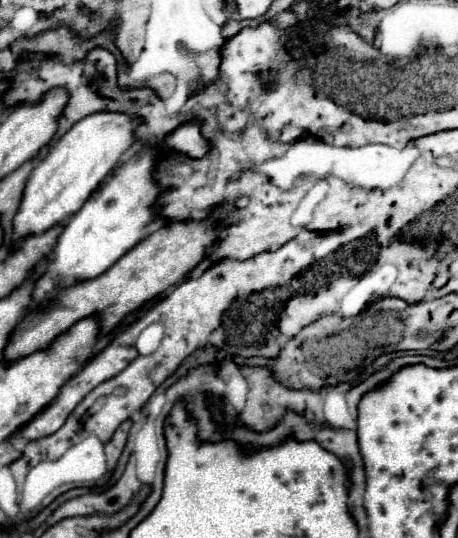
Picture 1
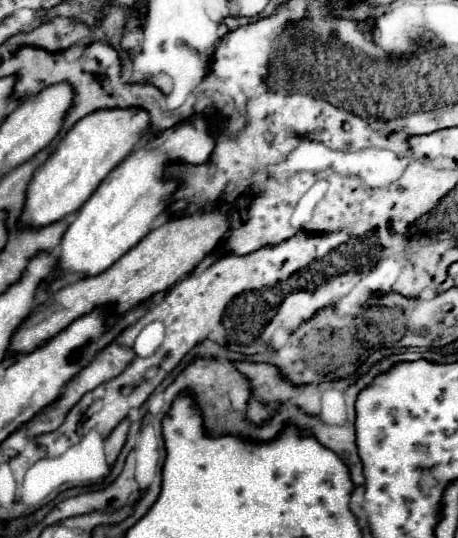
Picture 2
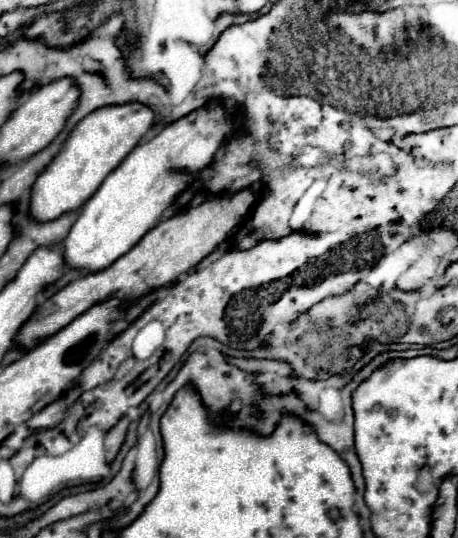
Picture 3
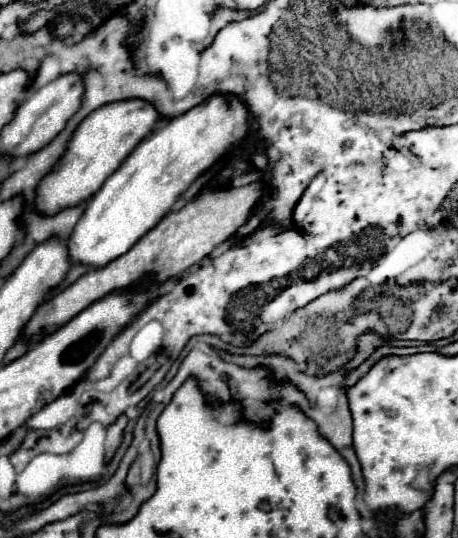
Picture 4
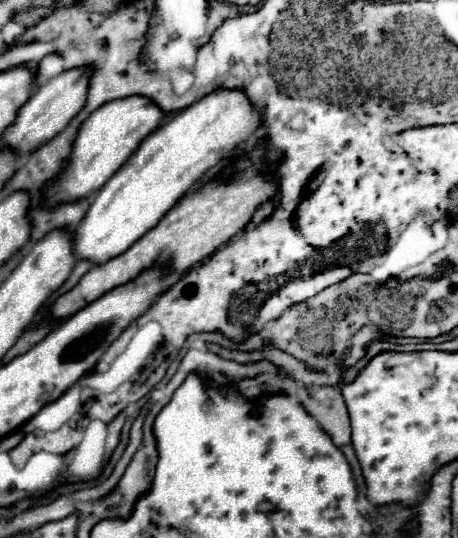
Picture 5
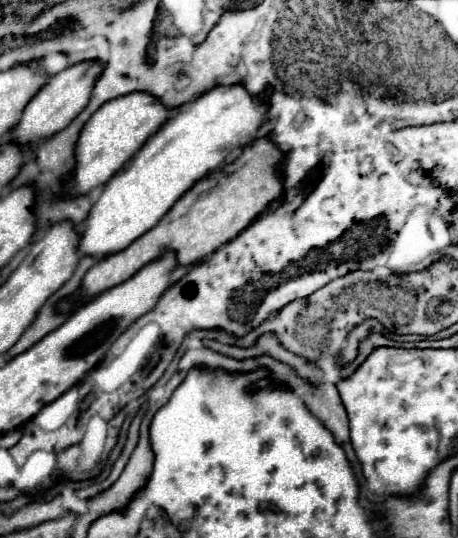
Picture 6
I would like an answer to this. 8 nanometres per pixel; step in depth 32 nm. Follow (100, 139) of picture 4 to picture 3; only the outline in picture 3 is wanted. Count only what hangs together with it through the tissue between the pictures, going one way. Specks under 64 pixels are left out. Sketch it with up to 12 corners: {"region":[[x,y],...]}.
{"region":[[140,102],[80,120],[32,186],[30,214],[78,210],[154,126]]}

